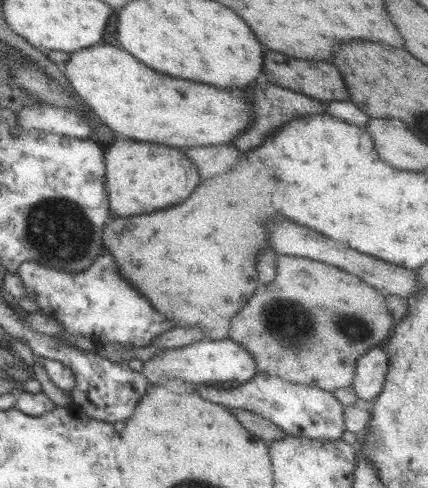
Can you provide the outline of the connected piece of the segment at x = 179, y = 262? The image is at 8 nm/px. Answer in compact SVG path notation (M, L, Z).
M243 157L237 163L237 169L233 169L233 173L224 173L218 175L213 179L201 182L194 190L193 193L182 201L180 204L173 205L163 210L157 210L153 213L136 215L135 217L117 217L113 223L105 225L105 235L103 235L103 243L105 247L111 251L121 275L133 285L133 287L149 300L149 303L161 314L164 315L169 321L172 321L177 327L199 327L203 332L204 338L221 339L229 338L229 331L231 330L231 320L241 311L241 308L246 305L249 298L256 290L258 281L258 271L256 268L255 257L257 251L263 251L267 245L267 233L263 231L265 221L277 217L277 211L271 207L271 193L275 189L275 173L273 171L265 171L265 173L257 173L249 161Z

